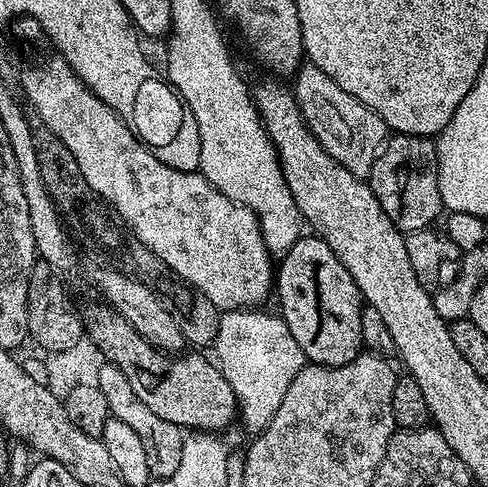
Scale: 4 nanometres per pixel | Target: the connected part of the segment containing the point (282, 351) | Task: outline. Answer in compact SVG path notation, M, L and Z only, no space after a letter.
M266 310L222 312L212 345L213 359L238 399L240 424L242 420L250 434L263 432L268 422L272 422L276 410L280 410L280 402L284 402L284 394L288 394L288 386L292 386L292 378L308 363L281 315L262 311Z

